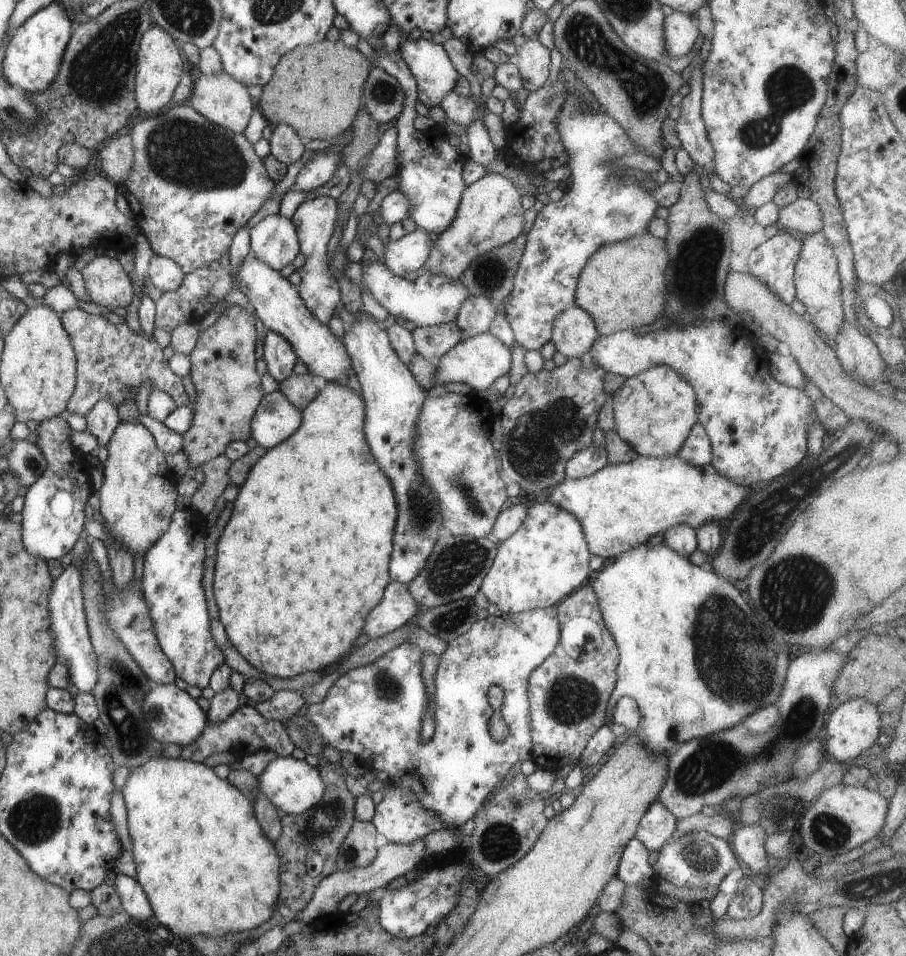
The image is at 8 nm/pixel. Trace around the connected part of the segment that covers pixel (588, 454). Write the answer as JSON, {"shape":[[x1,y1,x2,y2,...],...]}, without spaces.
{"shape":[[591,443,587,448,583,448,581,452,575,452,565,462,565,477,577,480,577,478,583,478,583,476,589,476,589,474,601,470,605,464,607,464,606,450]]}

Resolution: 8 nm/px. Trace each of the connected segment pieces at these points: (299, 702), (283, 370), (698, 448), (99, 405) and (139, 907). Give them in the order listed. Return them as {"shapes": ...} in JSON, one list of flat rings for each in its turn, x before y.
{"shapes":[[[280,690,275,691,271,698,255,704,255,710,263,714,266,719,273,719,281,722,287,720,289,716,302,711,305,700,301,696,301,691]],[[268,331,262,342,263,358,266,362,266,372,281,384,289,374,293,373,293,366,298,361,288,340,279,334]],[[695,423,691,426,687,438,675,452,677,458,681,458,690,466,705,466,710,464,712,450,710,440,702,424]],[[109,400,96,402,84,419,86,420,86,431,97,440,98,447,109,442,113,430,117,428,120,421,115,404]],[[116,874,112,887,117,893,121,908,131,918,137,921,153,918,153,910,149,906,147,896,136,880,124,874]]]}

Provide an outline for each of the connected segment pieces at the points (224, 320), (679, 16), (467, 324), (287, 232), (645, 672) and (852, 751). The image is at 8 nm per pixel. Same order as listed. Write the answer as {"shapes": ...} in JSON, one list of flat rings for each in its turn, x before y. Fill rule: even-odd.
{"shapes":[[[231,305,197,337,189,354,189,376,195,389,193,420,182,434,182,451,189,468,184,477,191,478,195,468,221,455,227,444,247,441,251,436,251,418,263,398,259,374,255,370,255,320,248,308]],[[674,11,663,18,663,46,669,59,689,53,699,41,700,33,690,15]],[[468,295,463,300,455,319,457,328,461,330,459,342,486,332,495,316,496,307,495,303,492,300,487,300,485,296]],[[278,214,265,216,250,229,249,248,255,258,279,272,299,254,298,236,292,219]],[[656,539,649,543,637,544,625,552,621,552,615,559,606,561,595,573,594,579,590,582,591,588,597,599,597,606,601,613,601,620,605,624,615,646,618,650,618,661,616,662,616,683,607,700,607,710,605,710,605,723,610,715,611,708,614,707,616,700,623,695,627,695,637,703,639,709,639,722,635,734,639,736,641,744,653,752,653,754,662,755,669,754,674,748,683,742,689,742,691,738,703,738,703,736,711,736,719,730,729,730,732,726,741,726,743,718,761,710,763,706,774,704,781,692,781,686,785,682,785,673,788,664,783,664,785,660,781,650,777,648,777,644,771,644,769,636,765,636,761,632,761,624,755,616,755,612,749,608,749,604,741,598,739,590,733,588,727,578,715,573,710,568,704,566,696,566,689,559,683,558,681,554,677,554,675,550,671,550,665,546,660,539]],[[863,698,849,699,840,703,826,718,825,755,846,763,856,756,861,757,876,742,877,736,881,732,879,715,875,705]]]}

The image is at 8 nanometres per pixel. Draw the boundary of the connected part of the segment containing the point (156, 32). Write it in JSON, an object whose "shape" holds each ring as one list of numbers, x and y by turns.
{"shape":[[151,25,140,38,136,52,136,70,134,76,135,104,140,112,155,113,171,100,171,95,186,70,187,64,179,43,157,25]]}

